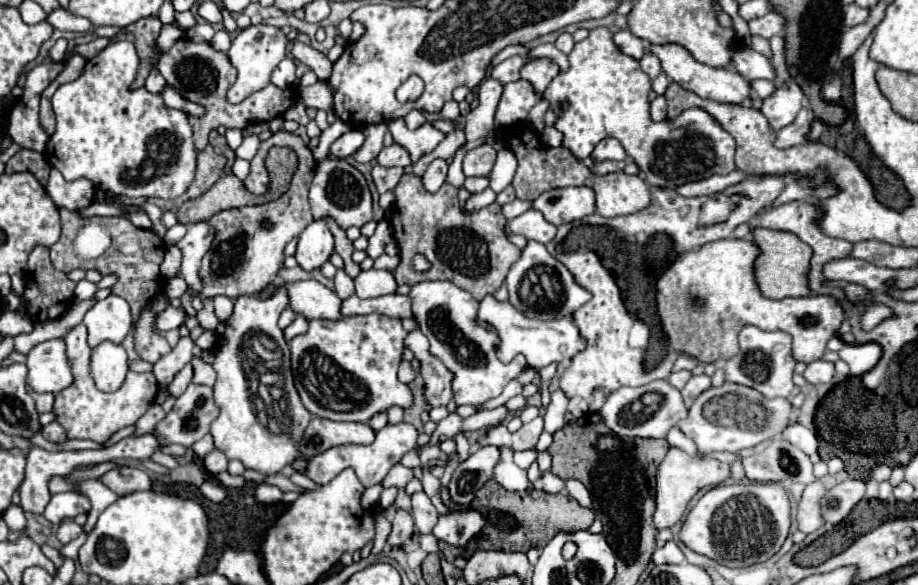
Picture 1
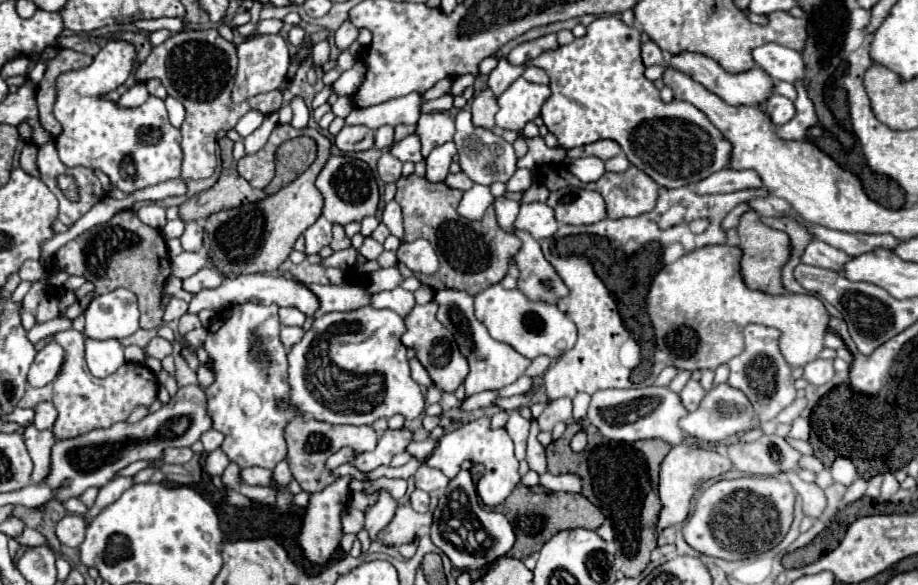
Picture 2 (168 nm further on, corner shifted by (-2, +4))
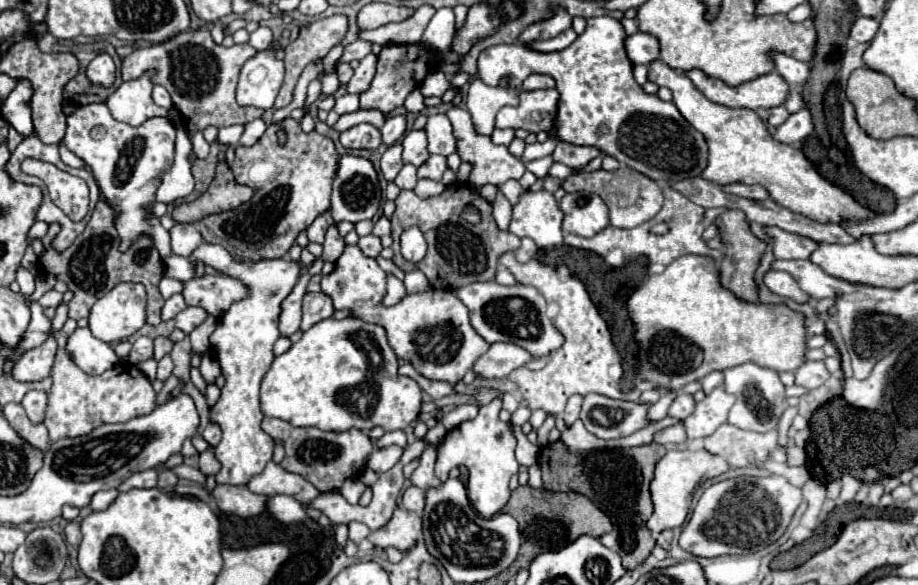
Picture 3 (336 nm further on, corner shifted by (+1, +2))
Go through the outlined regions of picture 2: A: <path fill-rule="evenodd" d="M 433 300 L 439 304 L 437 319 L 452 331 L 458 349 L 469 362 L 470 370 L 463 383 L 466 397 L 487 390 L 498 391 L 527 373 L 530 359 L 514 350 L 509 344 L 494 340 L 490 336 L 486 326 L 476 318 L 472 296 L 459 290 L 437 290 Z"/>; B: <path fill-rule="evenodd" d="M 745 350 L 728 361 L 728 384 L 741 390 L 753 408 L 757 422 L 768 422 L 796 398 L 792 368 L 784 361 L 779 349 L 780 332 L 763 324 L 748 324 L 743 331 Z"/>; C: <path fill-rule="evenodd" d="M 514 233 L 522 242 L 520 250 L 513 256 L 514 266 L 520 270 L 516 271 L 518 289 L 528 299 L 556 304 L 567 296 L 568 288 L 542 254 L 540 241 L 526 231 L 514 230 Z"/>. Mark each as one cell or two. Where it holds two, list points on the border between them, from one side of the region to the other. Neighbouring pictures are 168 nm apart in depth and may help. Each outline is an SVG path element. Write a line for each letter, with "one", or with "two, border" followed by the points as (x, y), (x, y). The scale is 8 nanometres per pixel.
A: one
B: one
C: one

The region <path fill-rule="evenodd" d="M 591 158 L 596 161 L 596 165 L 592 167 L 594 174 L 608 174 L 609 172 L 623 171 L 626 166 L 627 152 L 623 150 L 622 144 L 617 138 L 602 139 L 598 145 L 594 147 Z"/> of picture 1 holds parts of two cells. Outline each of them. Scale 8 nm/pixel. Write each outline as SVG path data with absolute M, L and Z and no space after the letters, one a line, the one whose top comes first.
M605 138L602 139L598 145L594 147L591 158L596 163L603 162L603 160L614 161L627 161L627 152L623 150L622 144L617 138Z
M603 160L603 162L596 163L591 169L594 174L603 175L609 172L623 171L625 166L625 161Z

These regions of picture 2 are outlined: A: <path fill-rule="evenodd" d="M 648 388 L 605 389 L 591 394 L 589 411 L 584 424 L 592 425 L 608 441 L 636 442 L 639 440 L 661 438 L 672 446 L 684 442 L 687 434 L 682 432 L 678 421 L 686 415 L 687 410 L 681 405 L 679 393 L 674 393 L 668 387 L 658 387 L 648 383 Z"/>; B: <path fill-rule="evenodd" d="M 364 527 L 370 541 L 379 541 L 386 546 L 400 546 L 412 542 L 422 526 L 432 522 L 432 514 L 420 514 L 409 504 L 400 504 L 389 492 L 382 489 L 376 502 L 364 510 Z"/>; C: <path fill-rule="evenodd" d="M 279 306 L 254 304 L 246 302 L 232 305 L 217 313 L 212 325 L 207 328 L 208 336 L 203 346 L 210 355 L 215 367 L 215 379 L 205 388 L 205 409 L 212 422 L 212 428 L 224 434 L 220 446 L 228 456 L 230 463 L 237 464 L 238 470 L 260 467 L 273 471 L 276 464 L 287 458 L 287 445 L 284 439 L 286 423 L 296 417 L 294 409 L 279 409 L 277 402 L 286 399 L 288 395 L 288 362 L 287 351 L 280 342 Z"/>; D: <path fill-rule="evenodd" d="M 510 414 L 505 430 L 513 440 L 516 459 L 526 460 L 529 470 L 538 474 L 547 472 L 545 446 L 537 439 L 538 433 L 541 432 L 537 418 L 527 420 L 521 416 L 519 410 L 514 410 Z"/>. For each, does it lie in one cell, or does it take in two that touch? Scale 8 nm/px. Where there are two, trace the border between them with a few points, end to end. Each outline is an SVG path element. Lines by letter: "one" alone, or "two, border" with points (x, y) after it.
A: one
B: two, border (399, 503), (391, 519), (377, 534), (378, 539)
C: one
D: two, border (530, 420), (526, 438), (525, 459)

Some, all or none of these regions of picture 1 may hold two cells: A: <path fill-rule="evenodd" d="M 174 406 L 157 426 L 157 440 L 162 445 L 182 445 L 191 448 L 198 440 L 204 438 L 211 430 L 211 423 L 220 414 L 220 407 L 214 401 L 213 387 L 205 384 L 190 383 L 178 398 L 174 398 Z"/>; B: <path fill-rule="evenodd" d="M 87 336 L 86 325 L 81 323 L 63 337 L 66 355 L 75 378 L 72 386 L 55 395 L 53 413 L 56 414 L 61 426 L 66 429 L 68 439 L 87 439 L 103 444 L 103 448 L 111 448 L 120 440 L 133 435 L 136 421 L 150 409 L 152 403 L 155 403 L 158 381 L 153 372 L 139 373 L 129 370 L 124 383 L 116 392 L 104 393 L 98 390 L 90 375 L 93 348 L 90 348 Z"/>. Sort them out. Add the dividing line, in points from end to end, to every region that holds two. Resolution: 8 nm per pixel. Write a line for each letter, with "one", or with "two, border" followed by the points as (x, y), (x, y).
A: one
B: two, border (134, 425), (127, 425), (116, 430), (102, 443)

